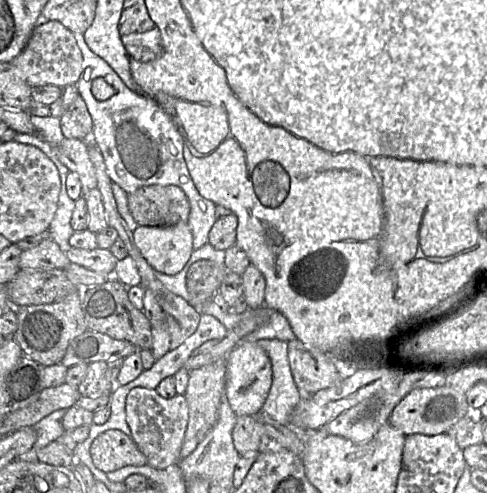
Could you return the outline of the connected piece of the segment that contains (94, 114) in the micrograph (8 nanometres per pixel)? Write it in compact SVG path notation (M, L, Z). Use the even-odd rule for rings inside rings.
M83 33L73 35L82 54L82 70L76 87L93 121L89 141L102 154L111 181L127 193L132 193L142 186L175 185L181 188L188 198L190 213L187 224L192 232L194 250L179 273L166 275L154 269L153 272L166 289L190 304L190 294L186 287L186 275L190 266L199 260L224 265L225 251L216 250L208 244L209 232L216 221L216 204L202 197L197 191L183 157L182 138L163 108L155 101L131 91L118 74L89 49ZM96 78L104 78L115 89L115 94L104 101L95 99L91 92L91 84Z

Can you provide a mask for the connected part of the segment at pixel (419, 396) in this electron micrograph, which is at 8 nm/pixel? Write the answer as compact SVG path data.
M449 385L435 388L419 388L409 392L393 409L389 423L407 435L424 434L428 436L447 433L460 419L471 413L466 394Z

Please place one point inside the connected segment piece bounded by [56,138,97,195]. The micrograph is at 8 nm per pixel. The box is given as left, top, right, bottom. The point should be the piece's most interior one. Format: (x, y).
(73, 153)

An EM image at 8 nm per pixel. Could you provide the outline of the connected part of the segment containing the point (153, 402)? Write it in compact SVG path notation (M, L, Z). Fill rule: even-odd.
M134 388L127 395L125 411L132 440L145 455L147 465L165 469L179 463L189 419L189 408L184 395L176 394L171 399L164 399L154 389Z

